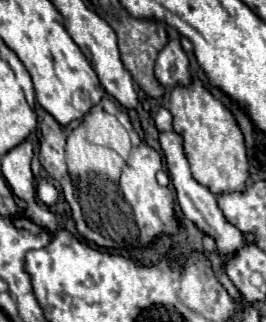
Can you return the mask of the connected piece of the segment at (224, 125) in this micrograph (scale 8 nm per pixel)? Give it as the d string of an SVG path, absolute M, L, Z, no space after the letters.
M192 82L186 88L172 90L168 108L174 116L174 130L184 140L184 154L188 158L192 178L216 196L236 190L244 192L250 186L244 138L234 116L222 106L222 102L216 100L202 82Z

